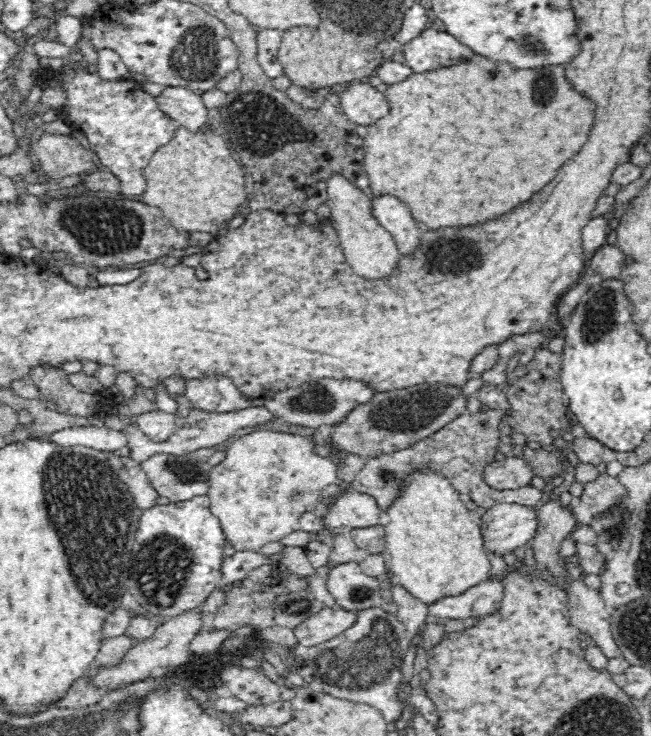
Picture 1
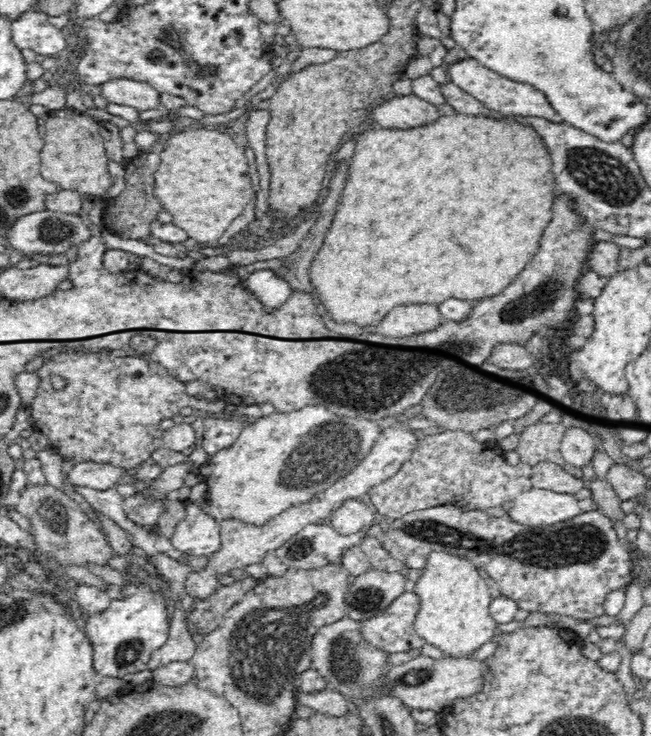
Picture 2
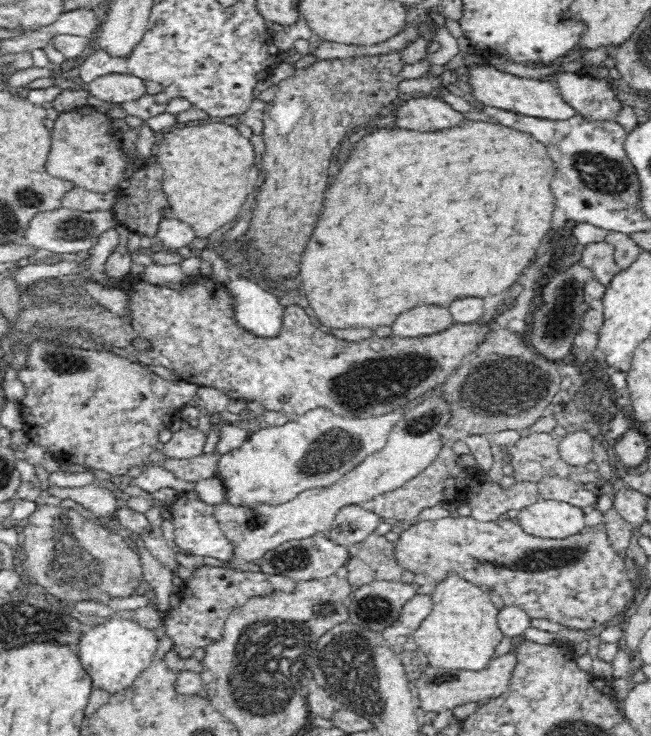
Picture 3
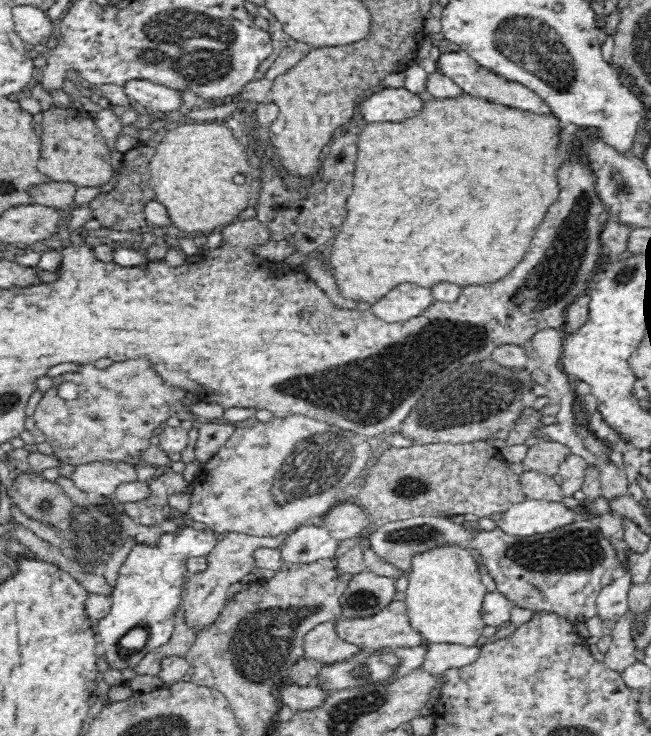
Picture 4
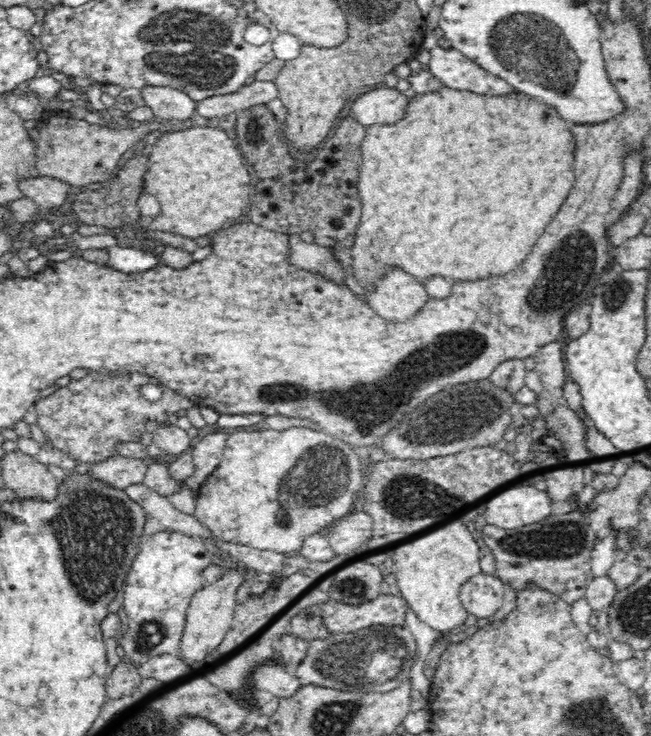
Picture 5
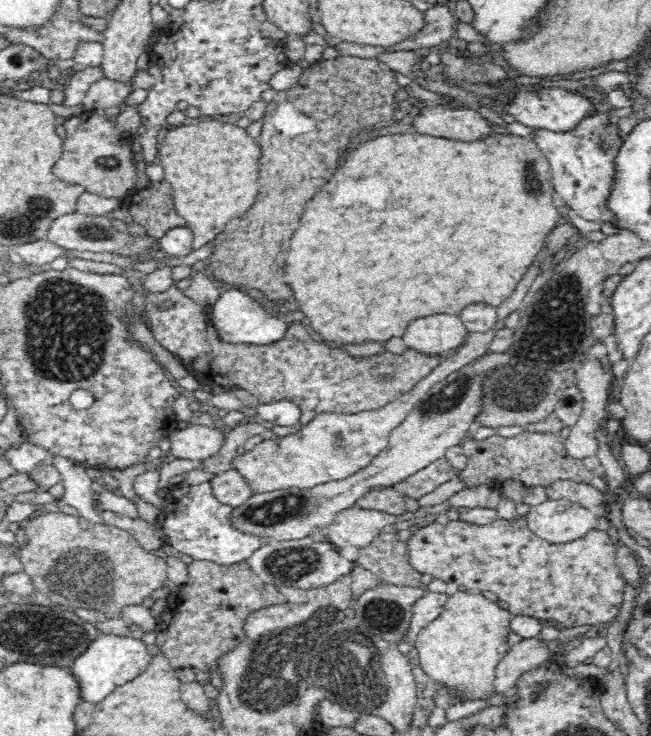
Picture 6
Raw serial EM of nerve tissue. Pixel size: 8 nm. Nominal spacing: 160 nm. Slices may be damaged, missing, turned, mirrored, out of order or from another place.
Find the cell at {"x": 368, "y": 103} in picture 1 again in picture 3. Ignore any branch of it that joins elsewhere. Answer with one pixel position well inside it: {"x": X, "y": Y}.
{"x": 434, "y": 114}

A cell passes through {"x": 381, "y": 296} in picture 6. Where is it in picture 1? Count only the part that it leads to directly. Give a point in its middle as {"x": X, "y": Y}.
{"x": 430, "y": 152}

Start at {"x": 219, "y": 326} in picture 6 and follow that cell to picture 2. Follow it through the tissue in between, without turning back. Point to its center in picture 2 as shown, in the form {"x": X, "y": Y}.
{"x": 272, "y": 293}

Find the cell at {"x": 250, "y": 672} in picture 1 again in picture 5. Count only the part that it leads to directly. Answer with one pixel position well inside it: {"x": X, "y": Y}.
{"x": 272, "y": 678}

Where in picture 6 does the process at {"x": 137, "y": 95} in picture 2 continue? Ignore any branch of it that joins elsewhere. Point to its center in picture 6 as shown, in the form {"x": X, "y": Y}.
{"x": 105, "y": 94}

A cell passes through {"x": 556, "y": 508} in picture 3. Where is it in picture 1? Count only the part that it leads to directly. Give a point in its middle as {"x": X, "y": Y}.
{"x": 504, "y": 528}

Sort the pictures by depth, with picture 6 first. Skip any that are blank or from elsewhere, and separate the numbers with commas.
6, 3, 2, 4, 5, 1

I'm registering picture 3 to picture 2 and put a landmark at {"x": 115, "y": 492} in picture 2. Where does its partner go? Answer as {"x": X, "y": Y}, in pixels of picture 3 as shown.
{"x": 114, "y": 496}

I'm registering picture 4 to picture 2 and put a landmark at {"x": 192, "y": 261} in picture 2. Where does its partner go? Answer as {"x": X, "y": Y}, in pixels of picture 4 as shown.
{"x": 193, "y": 255}

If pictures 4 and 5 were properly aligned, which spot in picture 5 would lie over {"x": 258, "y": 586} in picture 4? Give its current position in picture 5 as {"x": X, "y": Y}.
{"x": 264, "y": 598}

